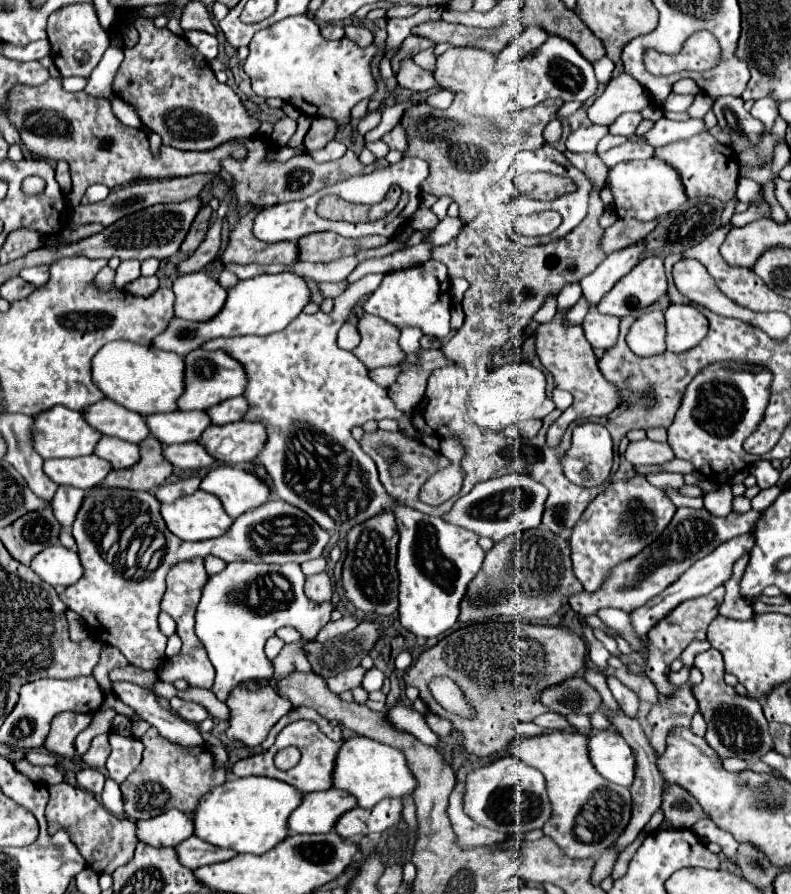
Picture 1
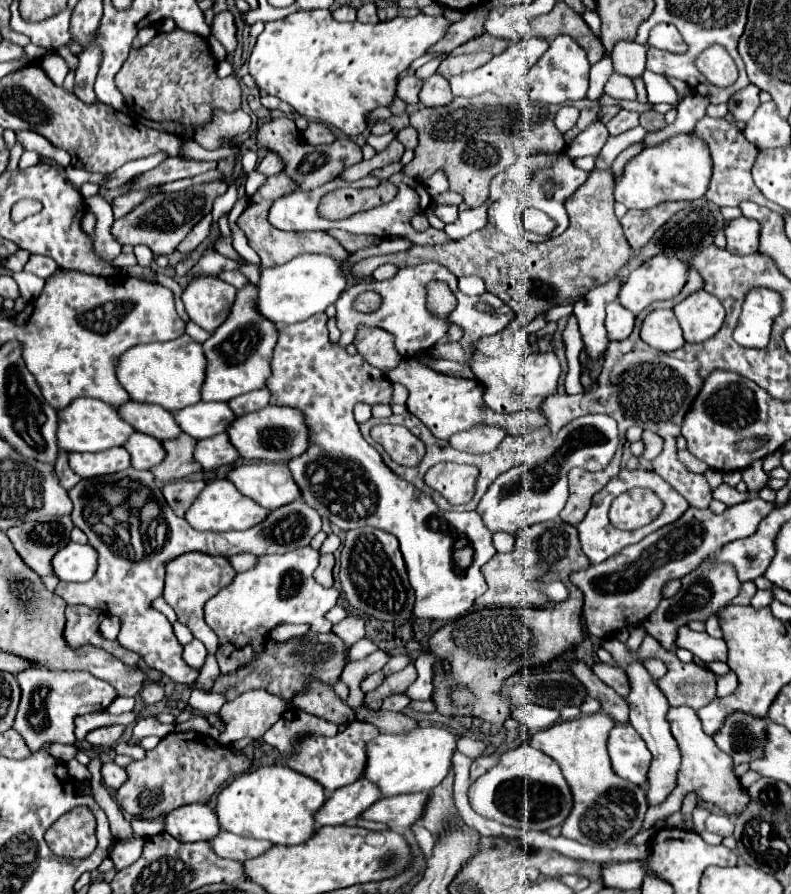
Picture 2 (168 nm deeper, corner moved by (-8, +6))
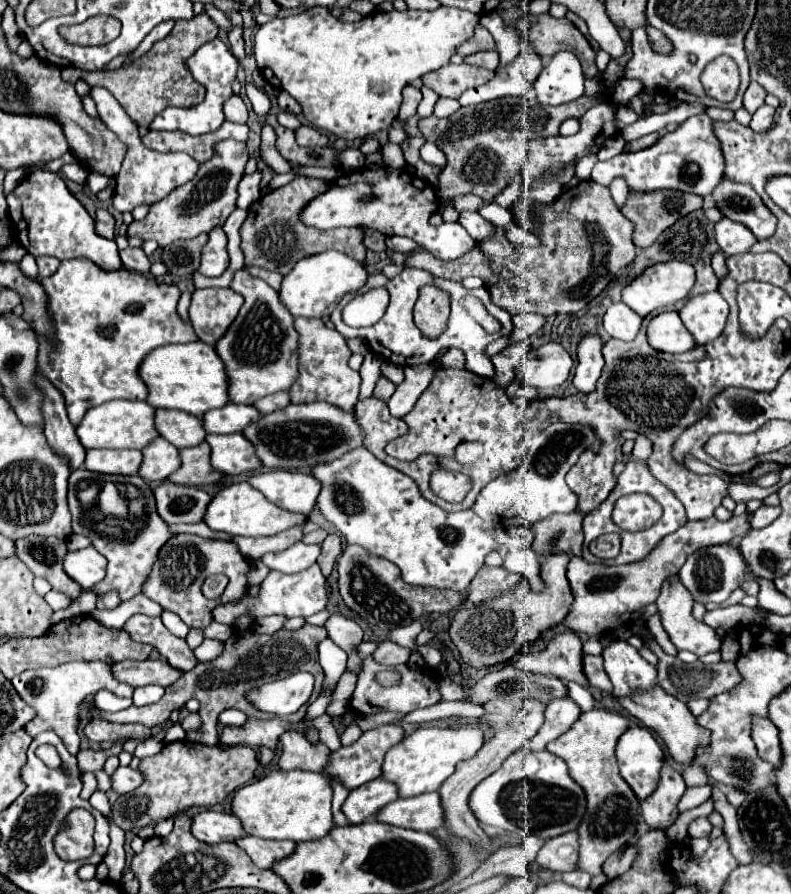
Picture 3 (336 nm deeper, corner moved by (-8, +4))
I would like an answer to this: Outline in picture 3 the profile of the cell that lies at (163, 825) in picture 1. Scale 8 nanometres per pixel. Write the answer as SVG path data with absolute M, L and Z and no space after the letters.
M202 810L192 820L192 834L208 844L218 842L236 842L244 836L248 836L240 824L240 820L234 814L226 812L214 812L214 810Z

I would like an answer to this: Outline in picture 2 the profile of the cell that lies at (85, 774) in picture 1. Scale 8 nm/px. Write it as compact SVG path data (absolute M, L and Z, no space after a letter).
M106 762L106 764L102 766L102 782L104 782L104 786L118 790L118 786L120 786L124 780L126 780L126 772L124 772L124 768L120 768L118 764Z

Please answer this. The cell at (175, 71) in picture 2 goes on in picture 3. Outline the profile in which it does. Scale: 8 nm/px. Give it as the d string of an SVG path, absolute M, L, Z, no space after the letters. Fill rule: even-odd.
M202 12L190 20L178 20L174 30L164 40L156 42L146 56L142 56L128 68L118 68L114 72L104 70L84 72L80 68L62 68L62 78L70 84L76 84L76 80L82 78L90 86L104 86L106 90L112 92L112 96L120 102L120 106L134 120L136 126L148 128L154 116L162 112L162 108L168 106L190 108L204 100L206 90L192 78L188 68L184 68L184 60L192 56L202 44L214 40L216 36L218 36L218 24L206 12ZM172 102L188 102L188 104L172 104Z

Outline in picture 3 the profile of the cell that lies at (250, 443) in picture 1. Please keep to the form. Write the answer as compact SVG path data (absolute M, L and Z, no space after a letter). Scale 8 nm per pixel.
M330 402L290 404L288 408L266 414L256 424L250 424L244 430L244 436L256 444L256 454L266 468L282 470L302 470L338 460L346 452L360 448L364 442L364 430L356 422L354 412L344 412Z

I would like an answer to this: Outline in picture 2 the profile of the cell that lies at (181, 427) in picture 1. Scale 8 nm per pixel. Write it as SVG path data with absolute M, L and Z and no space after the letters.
M198 402L196 406L178 410L174 418L180 430L188 436L190 432L204 432L196 438L202 440L224 432L224 428L234 420L234 414L232 410L228 410L226 402Z

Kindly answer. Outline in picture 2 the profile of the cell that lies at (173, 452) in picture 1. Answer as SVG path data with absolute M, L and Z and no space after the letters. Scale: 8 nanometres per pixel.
M216 434L212 438L196 442L194 458L204 470L212 470L212 468L236 462L240 454L236 452L236 448L232 448L226 434Z

